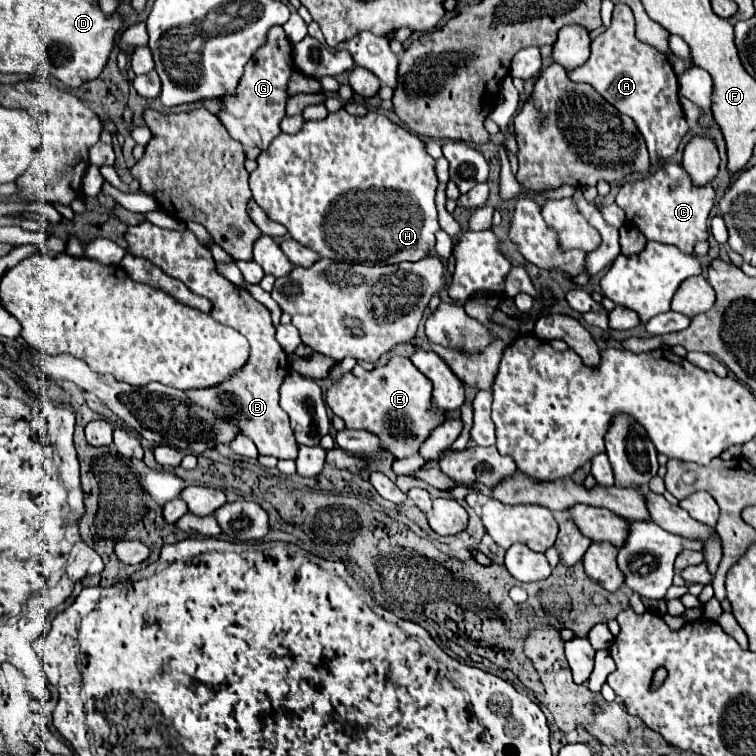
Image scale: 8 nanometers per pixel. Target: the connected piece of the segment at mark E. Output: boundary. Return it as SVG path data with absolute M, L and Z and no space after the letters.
M392 356L386 366L370 372L362 366L354 366L340 378L340 382L332 382L326 392L326 404L346 422L346 428L370 430L376 434L380 446L384 446L396 460L418 454L430 432L446 420L446 414L432 406L432 382L402 356Z

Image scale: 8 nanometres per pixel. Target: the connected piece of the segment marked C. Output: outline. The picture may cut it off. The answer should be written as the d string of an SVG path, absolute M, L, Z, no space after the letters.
M666 162L656 172L650 172L634 182L626 182L616 196L616 204L648 240L672 244L682 252L692 254L694 242L708 238L708 216L716 204L714 198L716 192L712 184L696 186L678 162Z

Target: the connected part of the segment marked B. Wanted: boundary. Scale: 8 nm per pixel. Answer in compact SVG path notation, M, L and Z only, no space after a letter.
M146 220L138 226L128 228L126 242L132 254L148 258L168 276L182 280L194 294L210 298L214 304L210 316L220 324L236 328L250 342L248 364L242 368L242 372L238 372L236 378L214 388L188 390L186 392L188 398L192 398L196 404L204 408L210 408L220 416L234 420L242 428L242 434L252 438L260 454L268 454L278 460L296 460L298 446L296 446L296 440L292 438L290 420L288 420L288 414L284 414L284 410L278 404L278 390L288 370L288 356L274 338L270 312L260 302L256 302L248 294L248 290L234 286L232 282L228 282L224 276L216 272L210 250L204 248L190 230L186 230L184 234L174 230L164 230Z

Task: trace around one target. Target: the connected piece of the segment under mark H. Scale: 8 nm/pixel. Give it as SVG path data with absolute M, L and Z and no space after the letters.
M344 108L324 120L308 120L296 134L280 134L266 152L258 156L258 168L250 174L250 190L270 220L288 228L288 234L318 256L346 264L386 266L418 262L436 244L438 210L434 192L438 178L434 158L426 154L424 142L390 122L384 114L368 112L358 118Z

